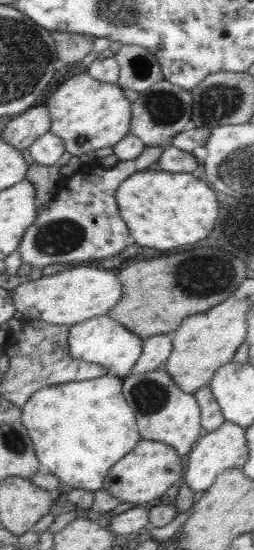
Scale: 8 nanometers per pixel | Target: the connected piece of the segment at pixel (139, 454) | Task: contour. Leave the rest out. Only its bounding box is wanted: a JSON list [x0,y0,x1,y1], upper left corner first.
[105,439,184,506]

